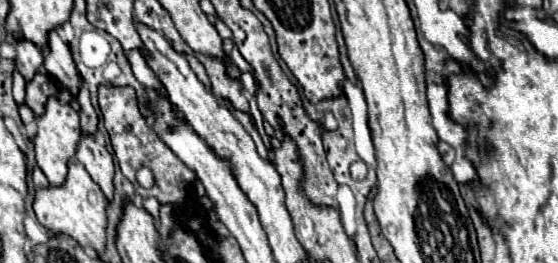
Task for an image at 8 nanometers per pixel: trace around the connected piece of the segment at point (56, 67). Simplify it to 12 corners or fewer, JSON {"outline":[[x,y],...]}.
{"outline":[[47,34],[45,70],[69,92],[79,92],[71,50]]}

